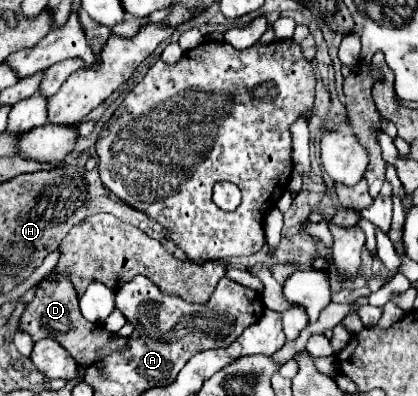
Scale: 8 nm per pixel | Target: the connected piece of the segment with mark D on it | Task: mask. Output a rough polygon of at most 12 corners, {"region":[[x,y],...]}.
{"region":[[68,274],[44,278],[20,318],[58,340],[82,368],[128,348],[84,320]]}

